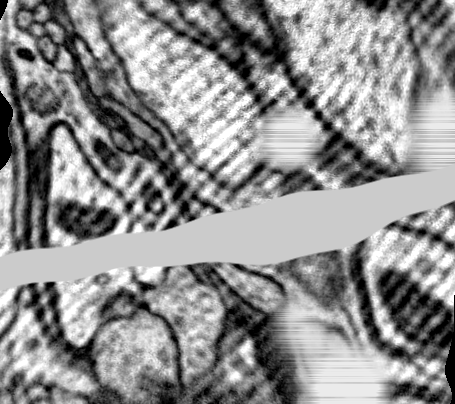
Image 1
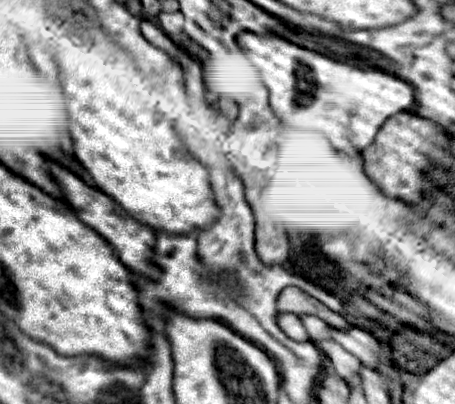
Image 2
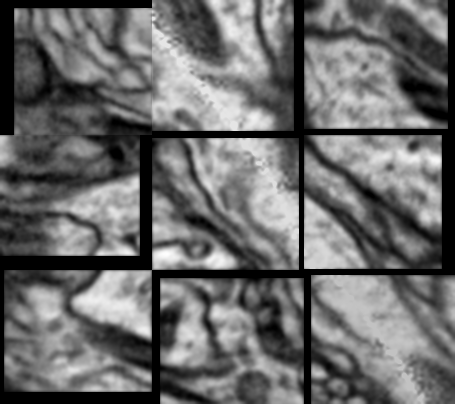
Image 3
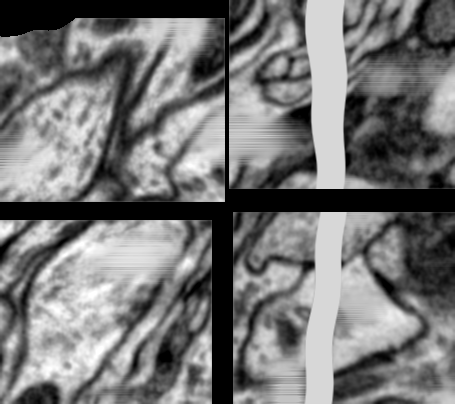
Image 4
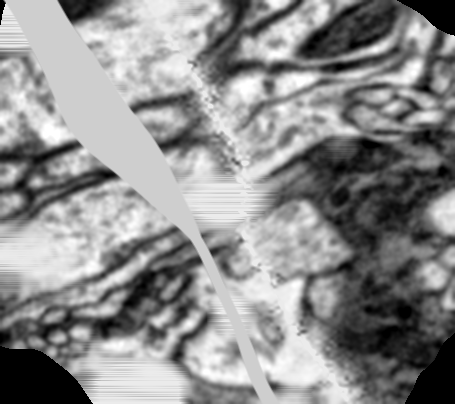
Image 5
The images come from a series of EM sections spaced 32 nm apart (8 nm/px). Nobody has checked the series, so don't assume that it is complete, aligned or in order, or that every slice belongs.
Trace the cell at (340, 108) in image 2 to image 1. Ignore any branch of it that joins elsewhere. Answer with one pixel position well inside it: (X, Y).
(89, 230)

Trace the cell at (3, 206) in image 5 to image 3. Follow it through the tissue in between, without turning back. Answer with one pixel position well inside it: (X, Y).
(423, 280)

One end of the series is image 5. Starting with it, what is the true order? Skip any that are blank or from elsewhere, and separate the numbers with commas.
5, 4, 3, 2, 1

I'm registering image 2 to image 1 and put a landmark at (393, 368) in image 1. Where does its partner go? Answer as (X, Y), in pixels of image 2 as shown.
(299, 382)

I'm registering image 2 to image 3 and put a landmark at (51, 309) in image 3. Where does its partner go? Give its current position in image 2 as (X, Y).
(429, 92)

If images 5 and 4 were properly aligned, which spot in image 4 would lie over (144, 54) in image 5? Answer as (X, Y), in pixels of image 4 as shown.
(41, 179)

